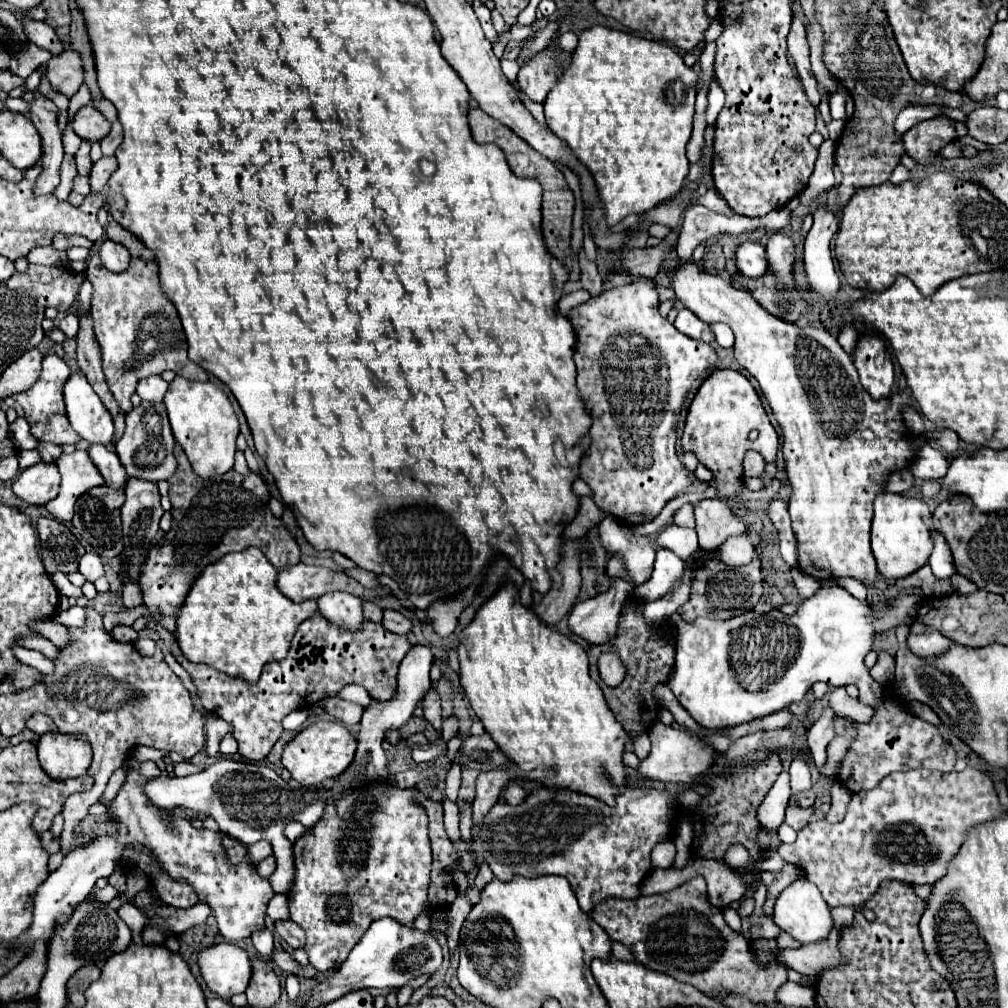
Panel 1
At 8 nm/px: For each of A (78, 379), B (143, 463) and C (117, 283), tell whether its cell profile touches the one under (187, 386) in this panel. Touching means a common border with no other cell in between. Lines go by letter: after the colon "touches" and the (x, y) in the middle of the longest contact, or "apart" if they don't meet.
A: apart
B: touches (169, 423)
C: touches (191, 379)

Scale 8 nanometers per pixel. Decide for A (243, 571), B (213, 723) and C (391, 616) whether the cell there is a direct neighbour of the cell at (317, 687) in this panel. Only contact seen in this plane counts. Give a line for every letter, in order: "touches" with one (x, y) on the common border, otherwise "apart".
A: touches (241, 677)
B: touches (223, 720)
C: touches (390, 630)

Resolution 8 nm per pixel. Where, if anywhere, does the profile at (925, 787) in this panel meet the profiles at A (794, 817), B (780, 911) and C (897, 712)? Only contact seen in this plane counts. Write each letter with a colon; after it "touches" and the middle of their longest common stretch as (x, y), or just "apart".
A: touches (805, 825)
B: touches (819, 891)
C: touches (903, 771)

